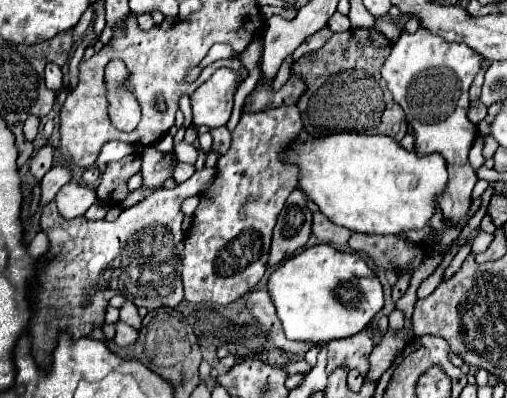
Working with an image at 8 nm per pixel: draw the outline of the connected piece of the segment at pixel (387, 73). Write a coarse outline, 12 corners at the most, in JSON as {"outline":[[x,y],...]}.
{"outline":[[402,32],[382,66],[418,154],[440,152],[456,228],[478,182],[468,88],[484,56]]}

